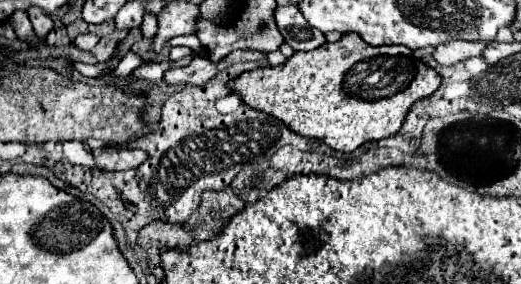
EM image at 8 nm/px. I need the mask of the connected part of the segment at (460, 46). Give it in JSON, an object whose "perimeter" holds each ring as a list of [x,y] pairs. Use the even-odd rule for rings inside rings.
{"perimeter":[[[447,41],[447,43],[441,43],[435,51],[433,51],[433,57],[441,63],[441,65],[455,65],[459,61],[465,61],[465,59],[471,59],[471,57],[477,57],[485,51],[487,43],[483,41]]]}

